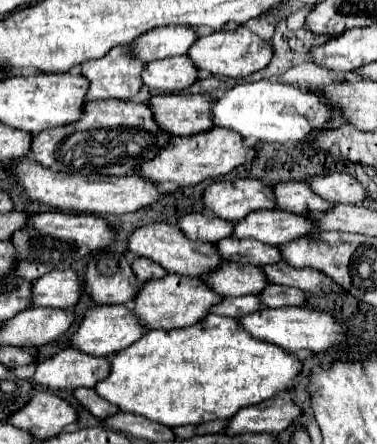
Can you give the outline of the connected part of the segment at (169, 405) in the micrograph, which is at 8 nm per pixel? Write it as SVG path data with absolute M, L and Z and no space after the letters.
M206 315L198 323L182 329L154 329L146 331L142 339L130 347L108 357L110 373L96 383L96 393L124 413L142 415L150 421L176 427L190 423L206 423L212 419L230 419L238 409L256 405L276 393L296 385L300 361L280 349L278 345L250 337L234 319L220 315Z

